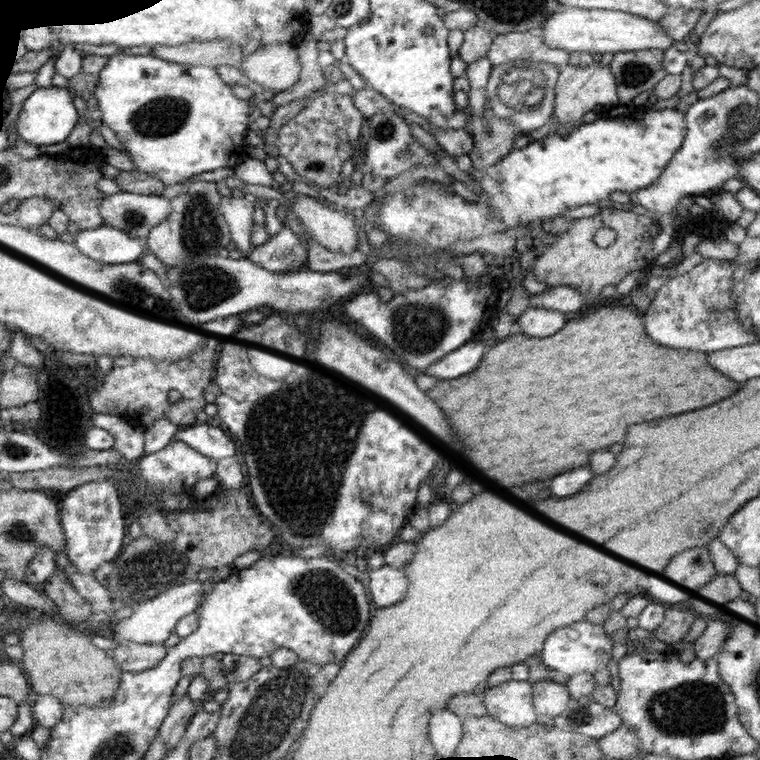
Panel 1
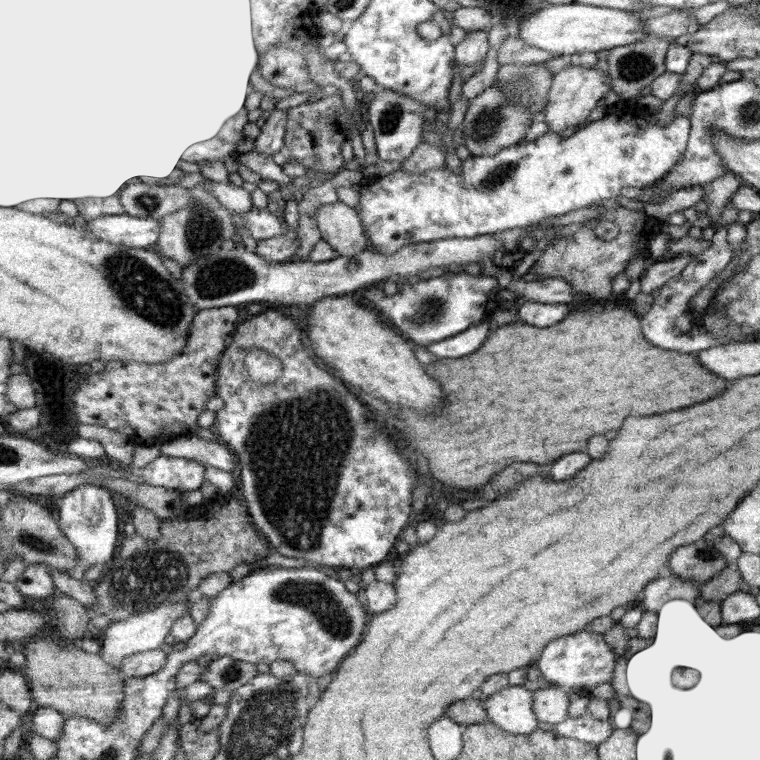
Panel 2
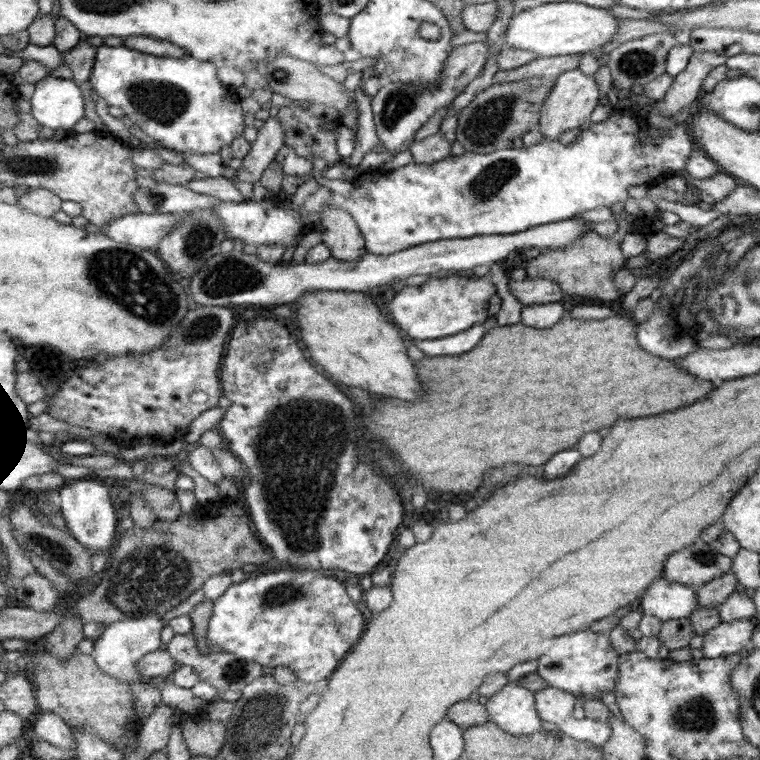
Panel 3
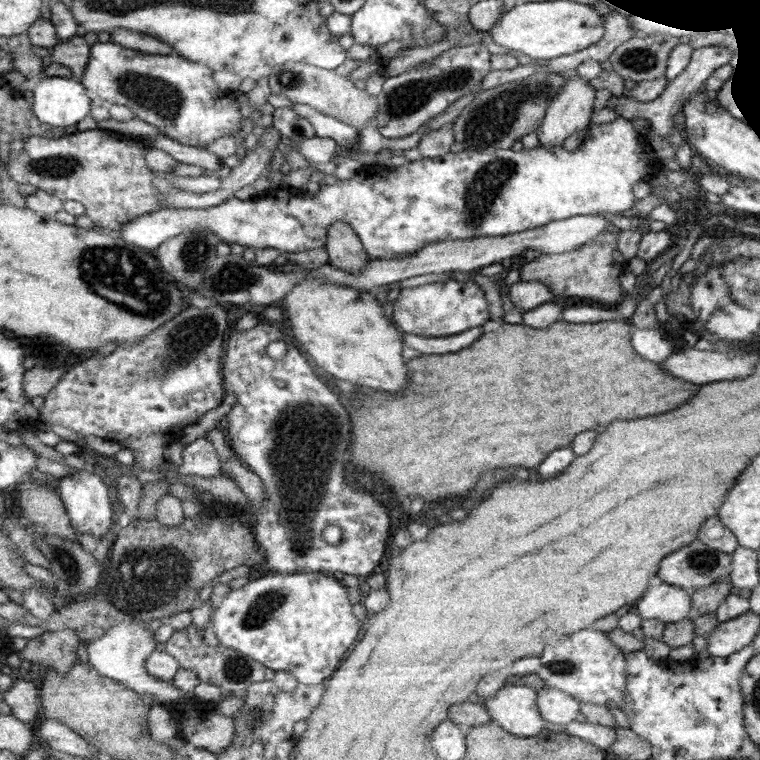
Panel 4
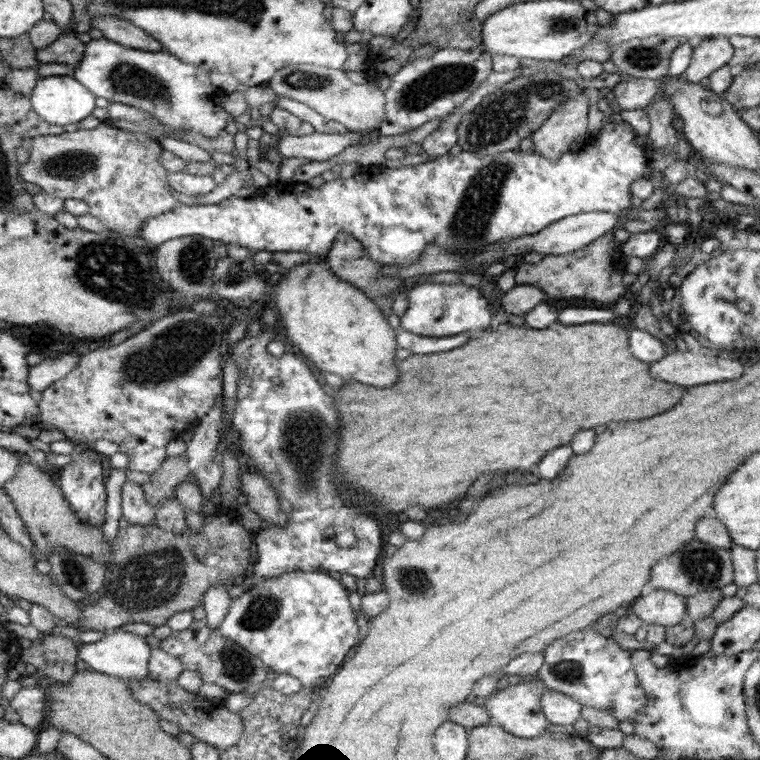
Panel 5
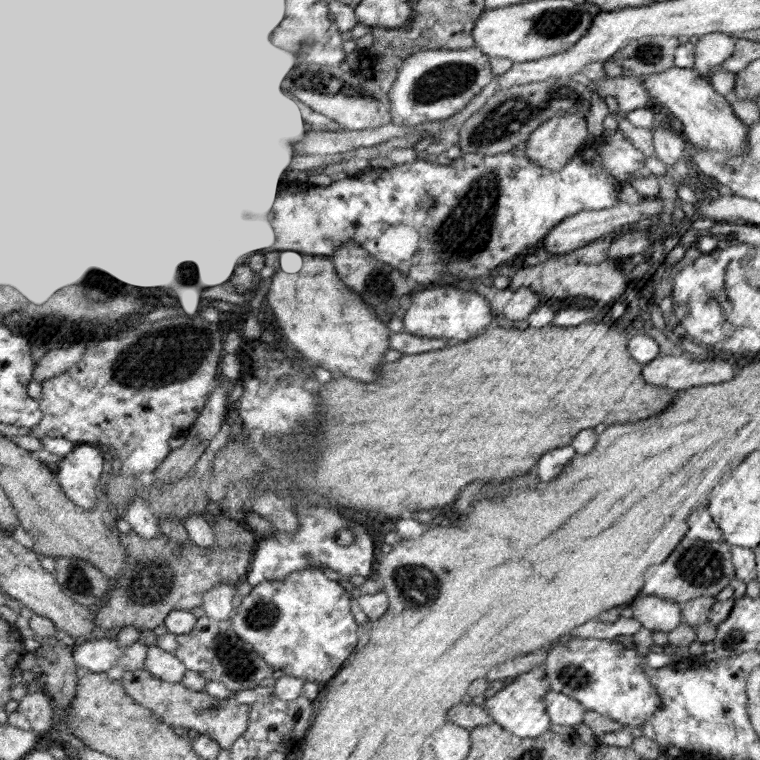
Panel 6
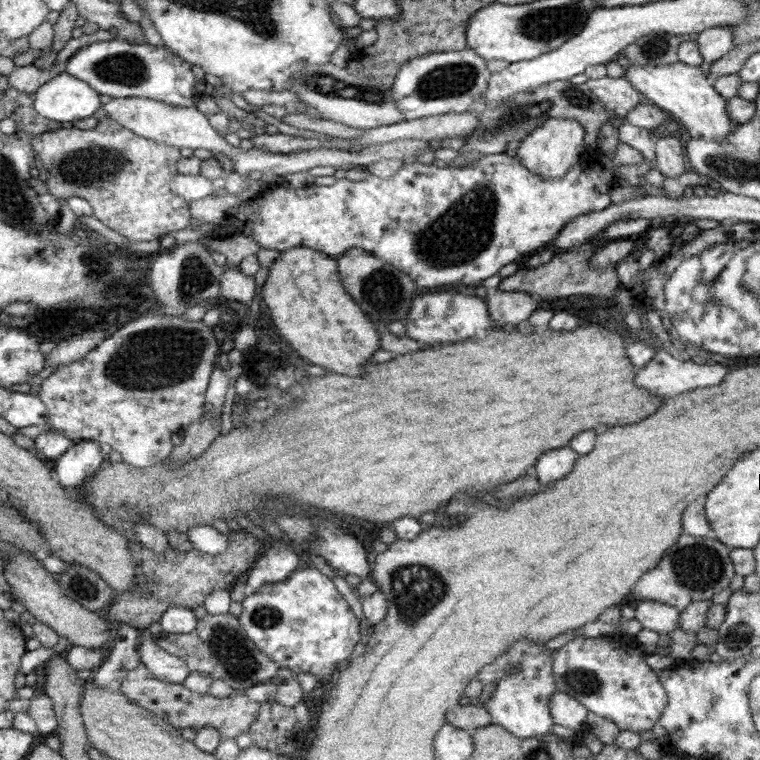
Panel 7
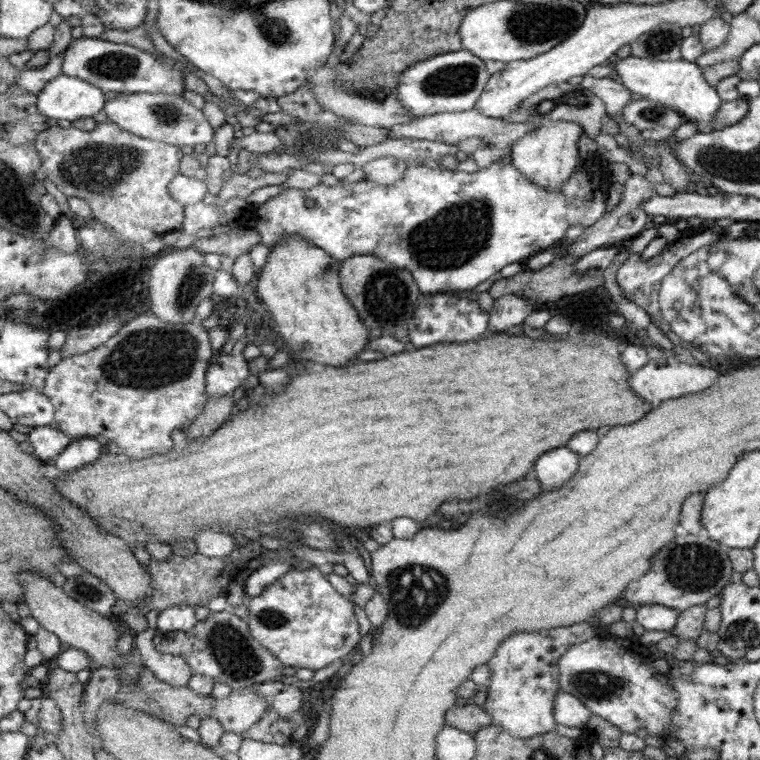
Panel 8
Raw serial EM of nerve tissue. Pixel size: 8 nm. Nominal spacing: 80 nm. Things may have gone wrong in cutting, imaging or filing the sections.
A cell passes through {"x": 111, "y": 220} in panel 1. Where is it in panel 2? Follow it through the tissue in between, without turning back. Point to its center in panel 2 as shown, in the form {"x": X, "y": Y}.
{"x": 143, "y": 201}

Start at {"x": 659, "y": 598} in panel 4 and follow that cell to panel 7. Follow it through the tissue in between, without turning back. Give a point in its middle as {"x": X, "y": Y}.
{"x": 653, "y": 616}

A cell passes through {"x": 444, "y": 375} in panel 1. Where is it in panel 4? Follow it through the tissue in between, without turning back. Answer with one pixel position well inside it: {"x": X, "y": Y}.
{"x": 425, "y": 346}

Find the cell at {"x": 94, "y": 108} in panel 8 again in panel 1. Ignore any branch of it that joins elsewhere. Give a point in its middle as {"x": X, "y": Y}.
{"x": 50, "y": 115}

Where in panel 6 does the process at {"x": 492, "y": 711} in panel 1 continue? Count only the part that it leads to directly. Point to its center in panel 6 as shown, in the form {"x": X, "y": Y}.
{"x": 522, "y": 706}

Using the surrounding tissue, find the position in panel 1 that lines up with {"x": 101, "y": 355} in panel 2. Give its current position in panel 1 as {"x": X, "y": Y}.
{"x": 108, "y": 342}

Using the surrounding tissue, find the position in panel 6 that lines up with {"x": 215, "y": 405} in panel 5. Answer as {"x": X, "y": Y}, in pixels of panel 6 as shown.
{"x": 215, "y": 405}

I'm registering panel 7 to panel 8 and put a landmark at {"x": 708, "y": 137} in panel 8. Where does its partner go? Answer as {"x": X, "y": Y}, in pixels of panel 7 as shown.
{"x": 708, "y": 137}

